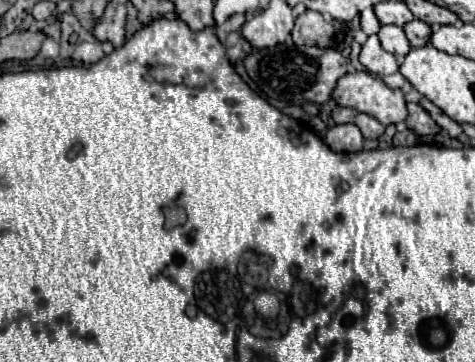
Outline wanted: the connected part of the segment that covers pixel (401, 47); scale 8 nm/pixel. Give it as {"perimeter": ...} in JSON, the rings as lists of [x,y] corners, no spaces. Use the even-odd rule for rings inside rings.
{"perimeter":[[[386,24],[380,28],[378,32],[378,38],[382,42],[382,48],[390,54],[394,54],[398,60],[404,60],[406,54],[410,52],[410,42],[404,34],[402,28],[394,26],[394,24]]]}

